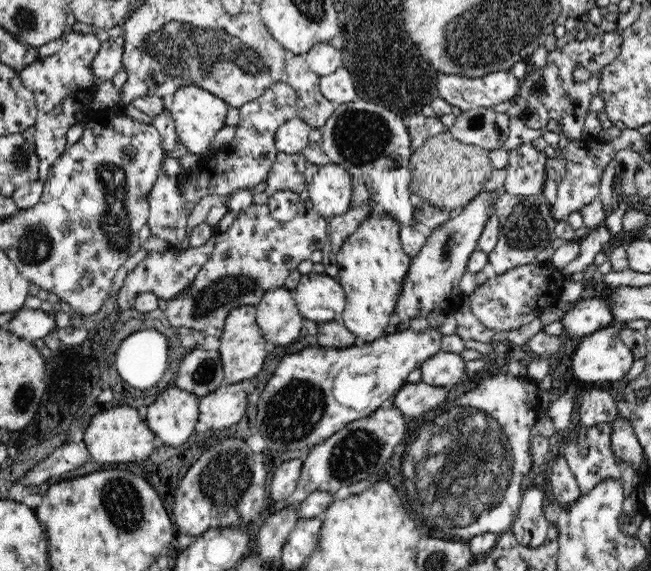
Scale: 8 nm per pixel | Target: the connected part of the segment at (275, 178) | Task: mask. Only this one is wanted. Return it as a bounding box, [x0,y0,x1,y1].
[265,153,307,196]

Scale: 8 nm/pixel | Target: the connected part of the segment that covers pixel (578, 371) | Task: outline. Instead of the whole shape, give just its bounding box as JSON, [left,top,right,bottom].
[572,325,633,382]

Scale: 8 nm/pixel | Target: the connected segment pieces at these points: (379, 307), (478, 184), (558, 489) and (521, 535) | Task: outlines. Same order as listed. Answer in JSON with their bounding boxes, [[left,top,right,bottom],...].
[[337,212,411,343],[409,130,493,208],[550,456,581,504],[510,486,549,547]]

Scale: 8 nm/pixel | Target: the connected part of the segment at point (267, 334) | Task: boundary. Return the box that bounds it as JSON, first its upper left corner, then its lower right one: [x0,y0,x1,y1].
[255,286,304,346]

